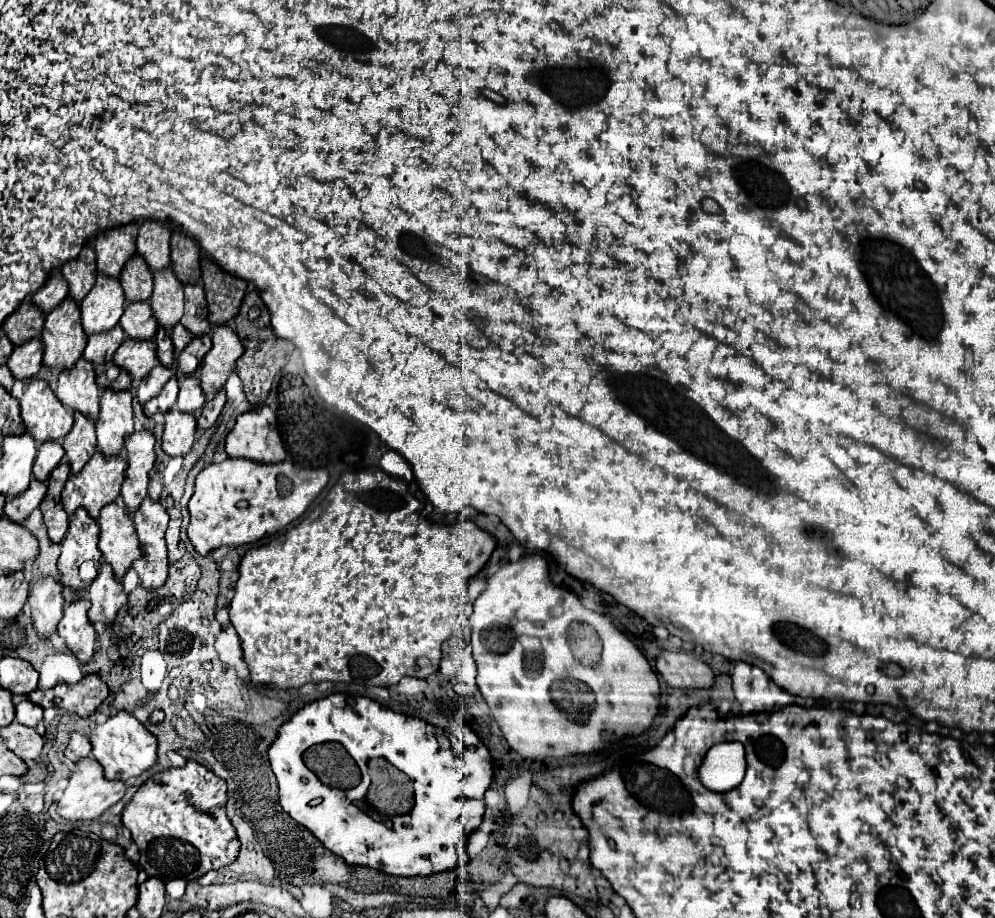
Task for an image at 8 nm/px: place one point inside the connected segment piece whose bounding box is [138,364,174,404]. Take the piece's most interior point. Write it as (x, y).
(159, 375)

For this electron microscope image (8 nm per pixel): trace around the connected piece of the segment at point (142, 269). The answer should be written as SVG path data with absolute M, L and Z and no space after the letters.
M134 254L120 274L128 302L142 302L152 296L152 272L140 254Z

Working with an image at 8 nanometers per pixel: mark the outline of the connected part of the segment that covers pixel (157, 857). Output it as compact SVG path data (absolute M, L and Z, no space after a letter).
M188 760L184 768L170 768L158 774L156 778L146 780L132 800L122 810L122 826L130 830L132 840L140 852L140 866L148 876L160 878L162 882L172 878L196 880L210 870L218 870L236 860L240 852L240 840L234 826L226 816L226 784L212 770Z

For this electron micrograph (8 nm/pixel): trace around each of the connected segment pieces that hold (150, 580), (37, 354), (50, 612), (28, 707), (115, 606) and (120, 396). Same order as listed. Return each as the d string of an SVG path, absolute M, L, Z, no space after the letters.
M146 496L140 508L132 514L142 550L142 556L132 566L138 570L144 588L158 588L168 578L168 556L164 540L168 518L170 516L164 506L150 496Z
M34 338L34 340L28 340L20 346L14 348L10 360L8 360L8 368L12 370L14 378L32 378L38 374L40 366L42 366L42 340L40 338Z
M44 576L38 582L32 584L28 604L32 610L34 628L42 638L48 638L54 634L56 624L60 622L60 616L64 612L64 596L62 596L62 584L58 578Z
M22 700L20 704L16 704L16 720L38 730L42 724L42 708L32 704L30 700Z
M106 562L100 564L98 576L88 586L88 600L92 604L88 610L88 618L92 624L114 622L118 610L126 604L124 588L120 580L114 578L114 572Z
M104 388L100 396L100 414L96 420L98 448L106 456L120 454L124 448L124 436L128 436L132 430L132 394L128 390L112 392L110 388Z

